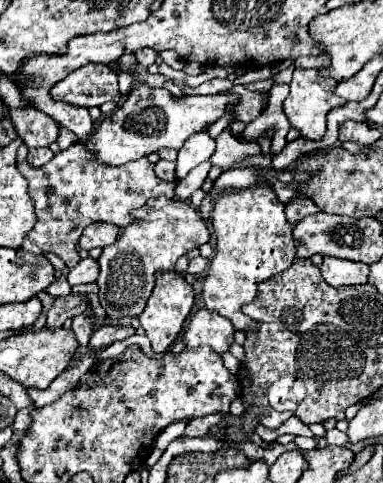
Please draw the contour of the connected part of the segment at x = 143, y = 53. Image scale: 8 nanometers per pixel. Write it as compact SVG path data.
M142 48L142 50L138 50L134 56L136 56L136 60L138 60L144 68L148 68L150 64L154 64L154 62L156 62L158 52L156 52L156 50L152 50L152 48Z

